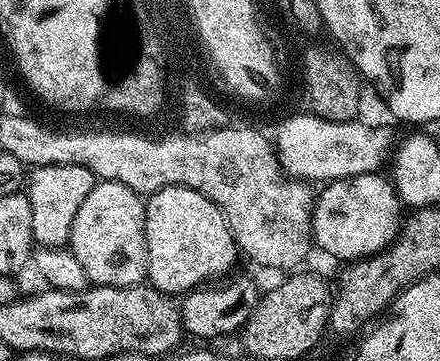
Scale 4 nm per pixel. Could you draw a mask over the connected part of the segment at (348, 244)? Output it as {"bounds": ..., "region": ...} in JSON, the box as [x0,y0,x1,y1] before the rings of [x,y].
{"bounds":[311,174,401,261],"region":[[[382,174],[354,175],[348,179],[332,179],[327,187],[313,203],[311,212],[311,234],[316,248],[319,247],[327,255],[342,261],[354,261],[364,259],[367,255],[376,255],[378,251],[384,251],[391,244],[399,232],[401,226],[401,204],[399,195],[395,192],[394,184]]]}

